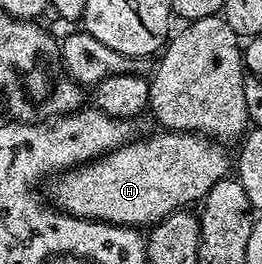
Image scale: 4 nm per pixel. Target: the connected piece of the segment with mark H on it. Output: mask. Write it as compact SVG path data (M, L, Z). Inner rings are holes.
M164 129L159 133L161 135L152 135L149 139L135 138L125 143L123 147L107 151L98 159L91 159L88 163L81 163L79 167L69 167L59 172L51 180L51 183L53 182L51 202L75 219L91 219L98 223L148 229L161 223L170 213L192 205L188 203L194 202L195 199L196 202L203 200L204 195L210 193L210 189L214 189L217 181L229 174L230 159L228 163L223 142L191 131Z

